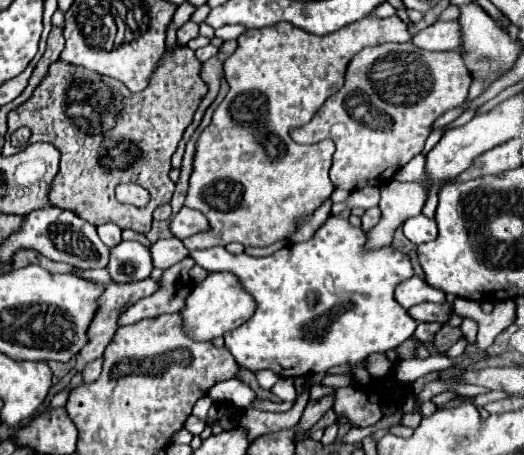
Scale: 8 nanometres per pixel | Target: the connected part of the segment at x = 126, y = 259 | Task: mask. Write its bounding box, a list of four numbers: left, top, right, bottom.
[106,241,152,283]

